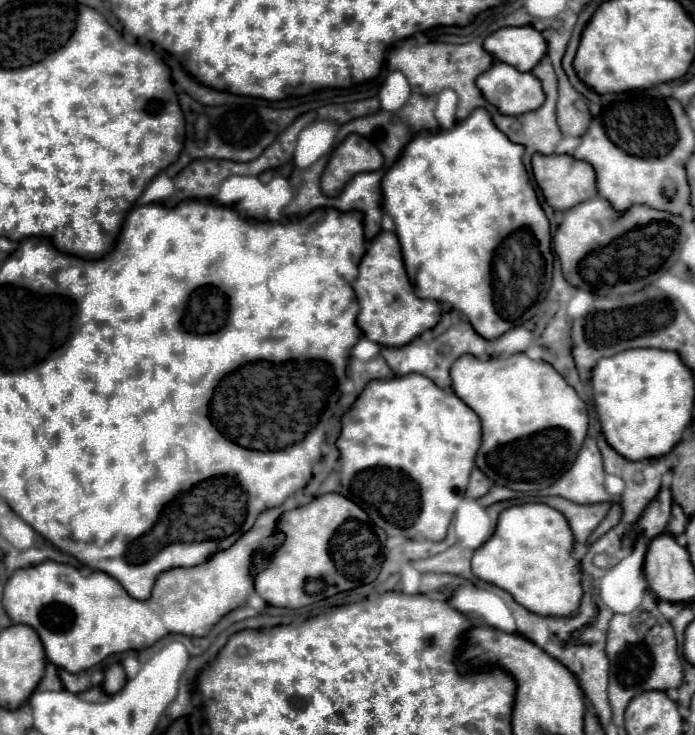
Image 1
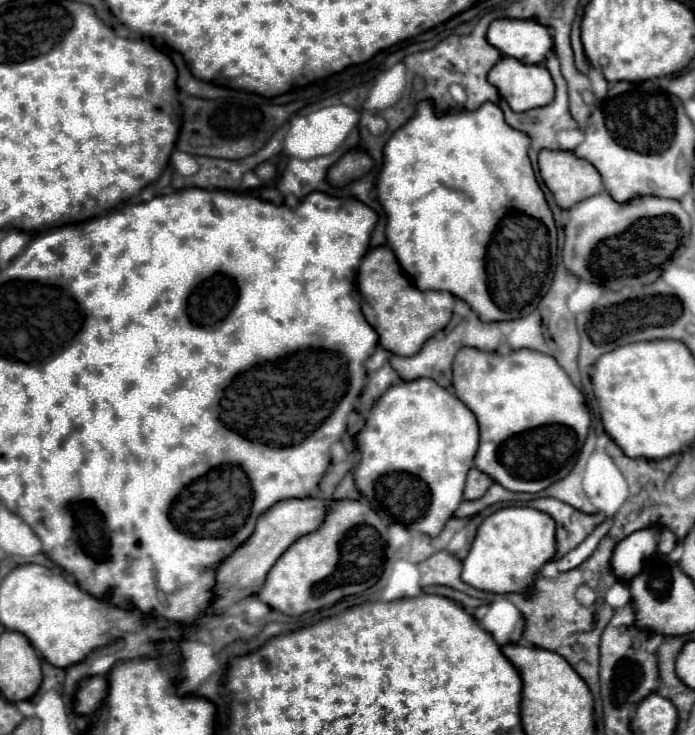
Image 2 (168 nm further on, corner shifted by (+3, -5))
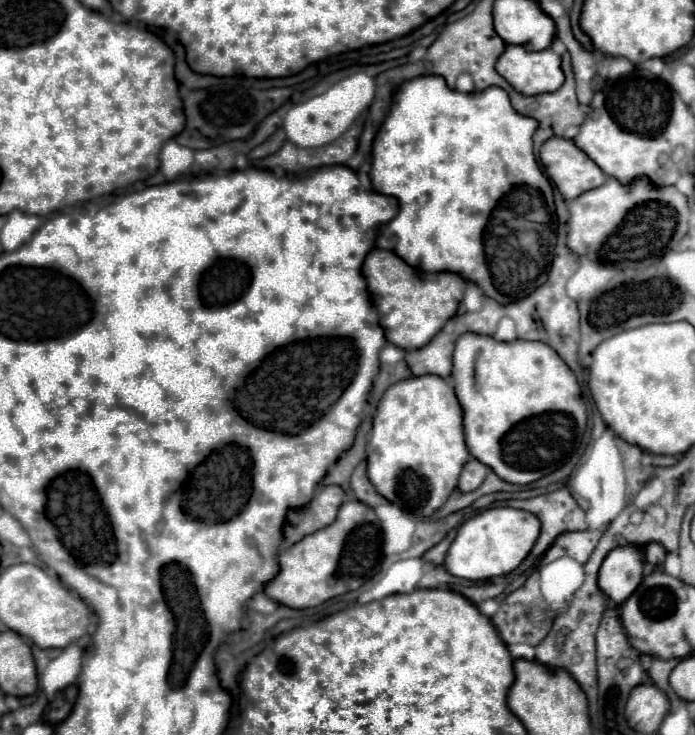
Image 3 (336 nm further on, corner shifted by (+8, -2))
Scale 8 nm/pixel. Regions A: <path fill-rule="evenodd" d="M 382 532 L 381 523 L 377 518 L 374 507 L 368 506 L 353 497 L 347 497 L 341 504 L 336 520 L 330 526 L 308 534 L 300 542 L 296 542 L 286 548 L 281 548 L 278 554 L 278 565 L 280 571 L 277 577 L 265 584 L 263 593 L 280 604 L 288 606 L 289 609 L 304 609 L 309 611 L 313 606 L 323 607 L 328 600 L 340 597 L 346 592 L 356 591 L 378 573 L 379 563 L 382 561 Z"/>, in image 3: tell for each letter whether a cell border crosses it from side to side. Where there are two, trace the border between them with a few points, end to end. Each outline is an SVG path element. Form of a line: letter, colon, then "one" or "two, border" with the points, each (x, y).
A: one

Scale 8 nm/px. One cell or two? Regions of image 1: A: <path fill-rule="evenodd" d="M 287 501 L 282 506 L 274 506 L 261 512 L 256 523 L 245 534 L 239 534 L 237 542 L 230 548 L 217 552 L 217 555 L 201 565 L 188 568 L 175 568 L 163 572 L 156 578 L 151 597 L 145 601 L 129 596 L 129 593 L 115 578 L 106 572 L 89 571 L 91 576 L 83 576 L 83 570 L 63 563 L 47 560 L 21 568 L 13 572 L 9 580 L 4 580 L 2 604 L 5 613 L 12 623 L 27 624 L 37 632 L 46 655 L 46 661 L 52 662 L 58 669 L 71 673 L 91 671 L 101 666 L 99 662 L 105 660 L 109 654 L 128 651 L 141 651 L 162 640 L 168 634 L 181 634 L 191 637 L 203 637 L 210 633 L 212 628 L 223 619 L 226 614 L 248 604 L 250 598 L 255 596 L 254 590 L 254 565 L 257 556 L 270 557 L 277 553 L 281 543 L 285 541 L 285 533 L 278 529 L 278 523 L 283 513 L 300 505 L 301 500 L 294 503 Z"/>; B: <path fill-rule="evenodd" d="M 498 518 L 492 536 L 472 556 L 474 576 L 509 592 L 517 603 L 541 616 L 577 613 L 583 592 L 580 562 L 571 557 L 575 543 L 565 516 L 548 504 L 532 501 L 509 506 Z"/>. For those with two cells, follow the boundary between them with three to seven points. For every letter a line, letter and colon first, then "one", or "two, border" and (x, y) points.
A: one
B: one

